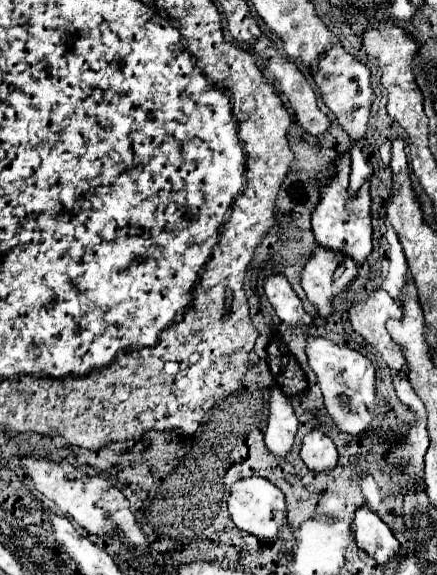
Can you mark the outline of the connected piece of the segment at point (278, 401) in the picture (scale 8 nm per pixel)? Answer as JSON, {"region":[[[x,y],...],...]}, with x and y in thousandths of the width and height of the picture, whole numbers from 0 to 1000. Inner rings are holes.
{"region":[[[620,670],[616,673],[616,729],[606,746],[606,774],[629,791],[657,791],[675,767],[680,750],[680,725],[670,718],[670,704],[661,701],[657,687],[643,673]]]}

